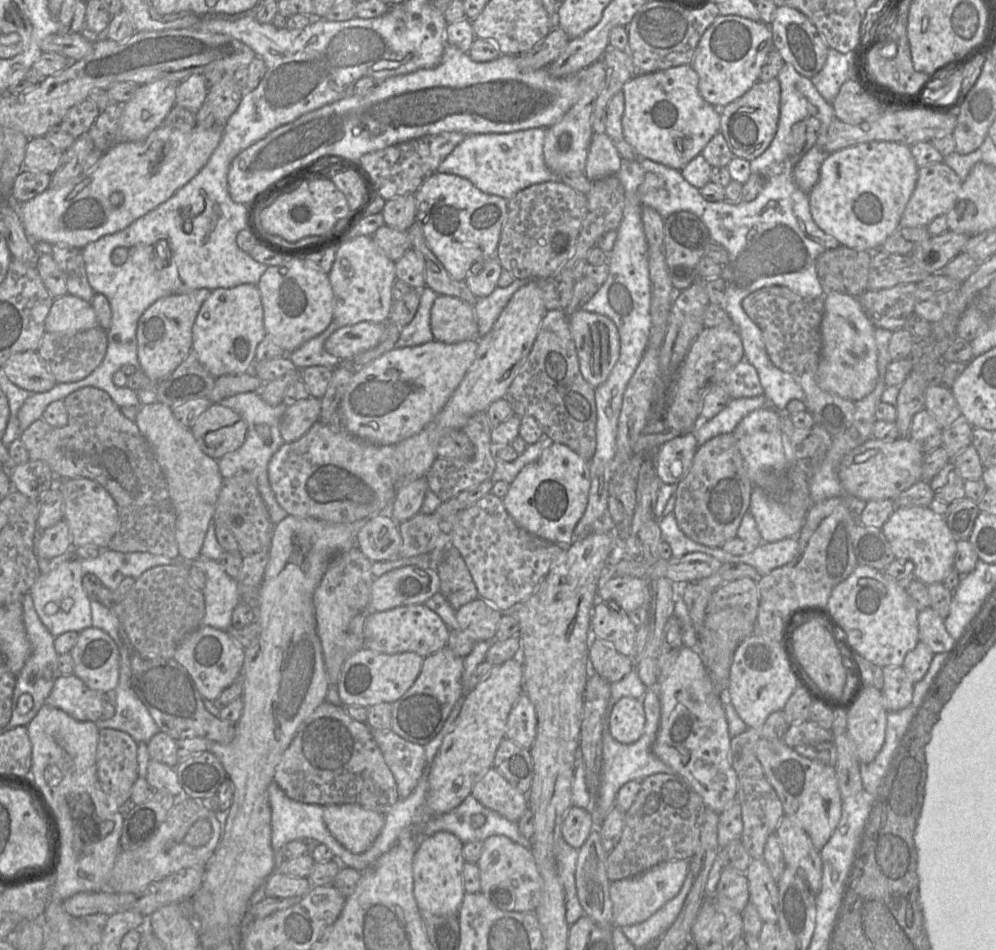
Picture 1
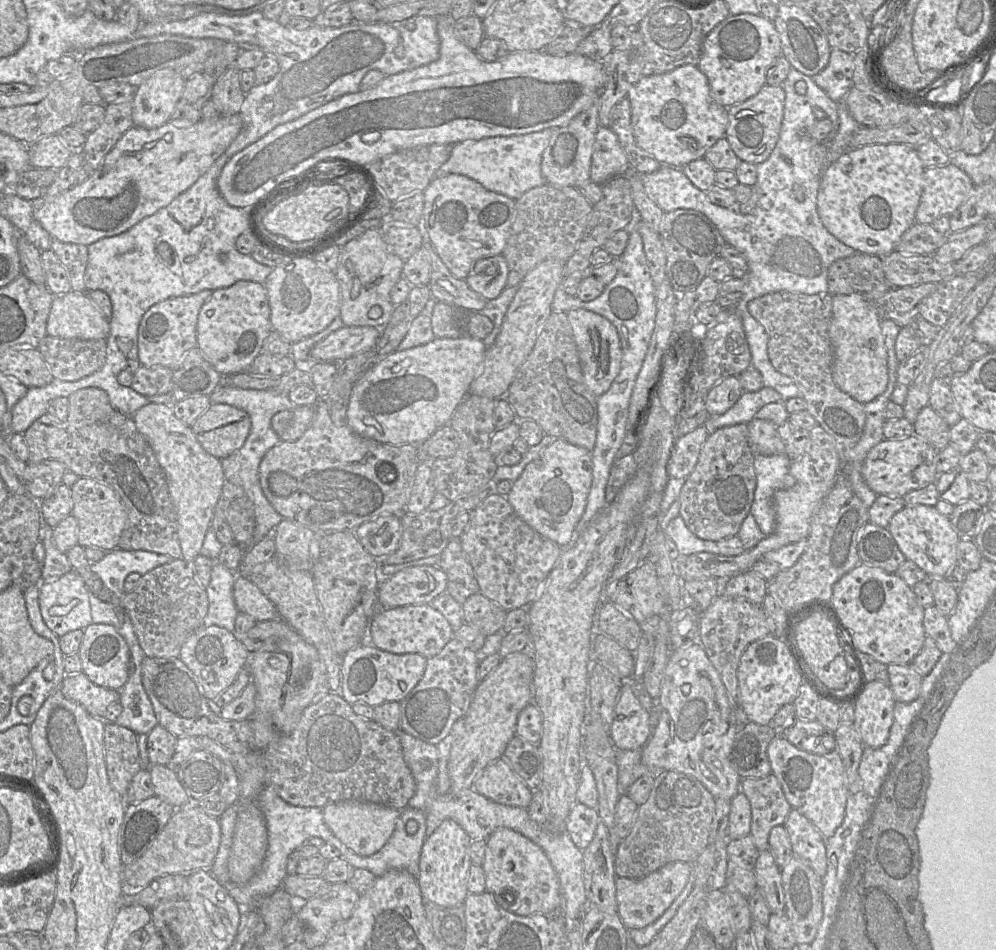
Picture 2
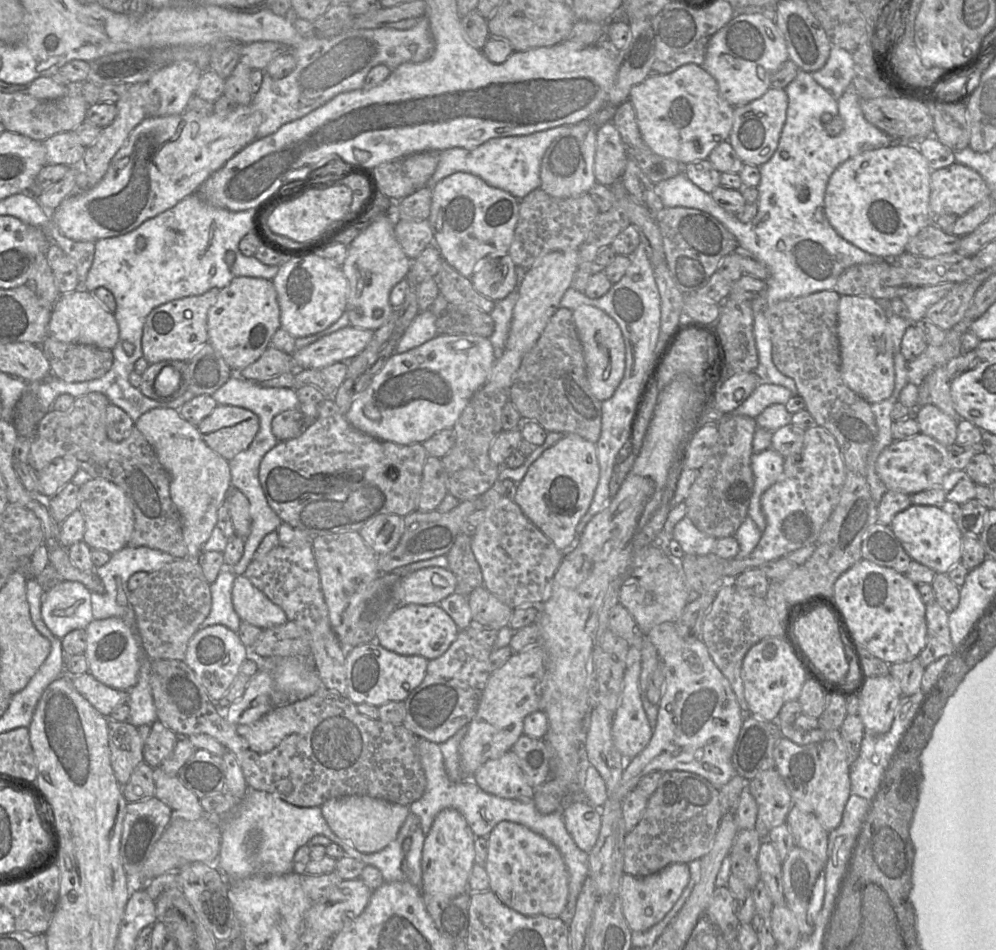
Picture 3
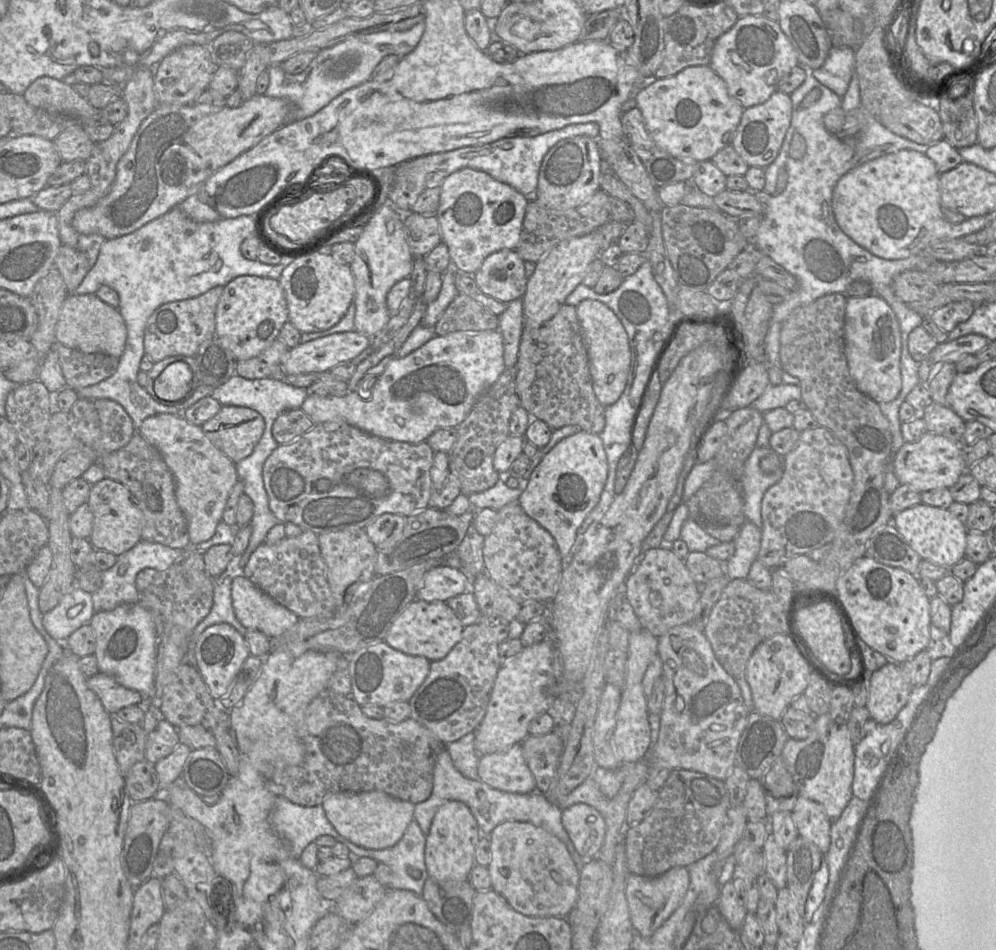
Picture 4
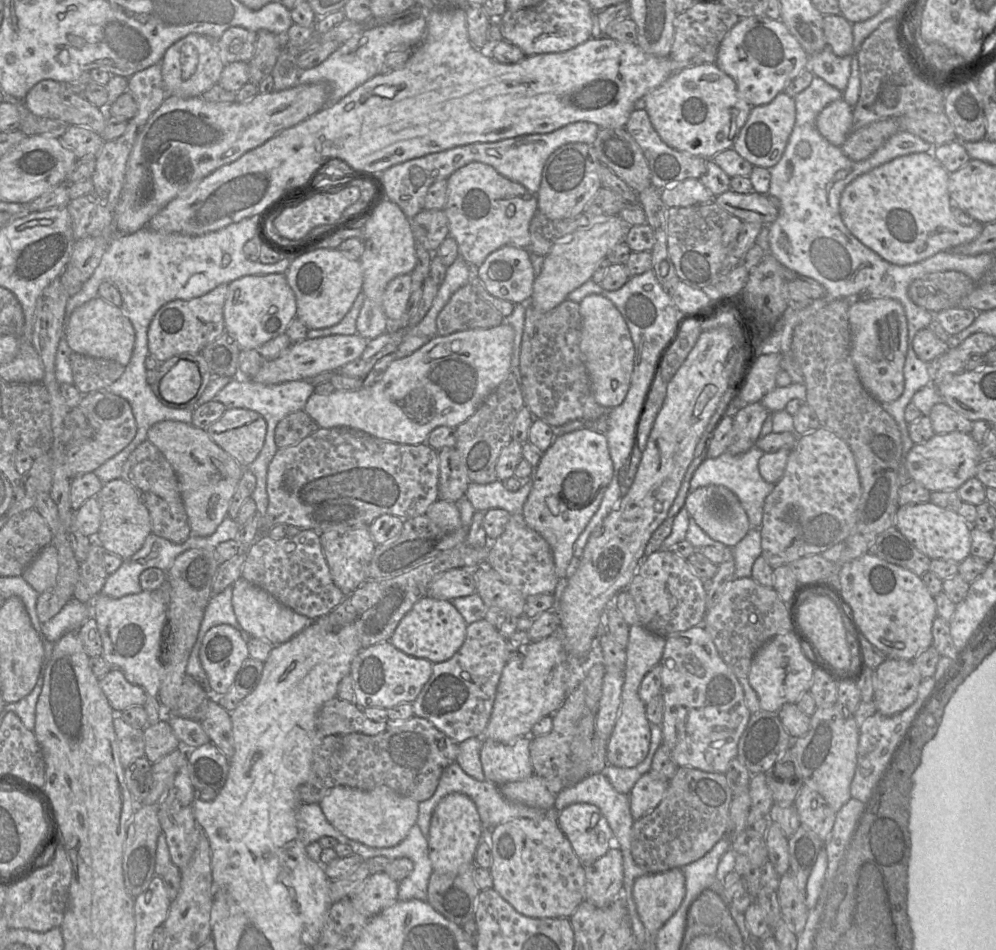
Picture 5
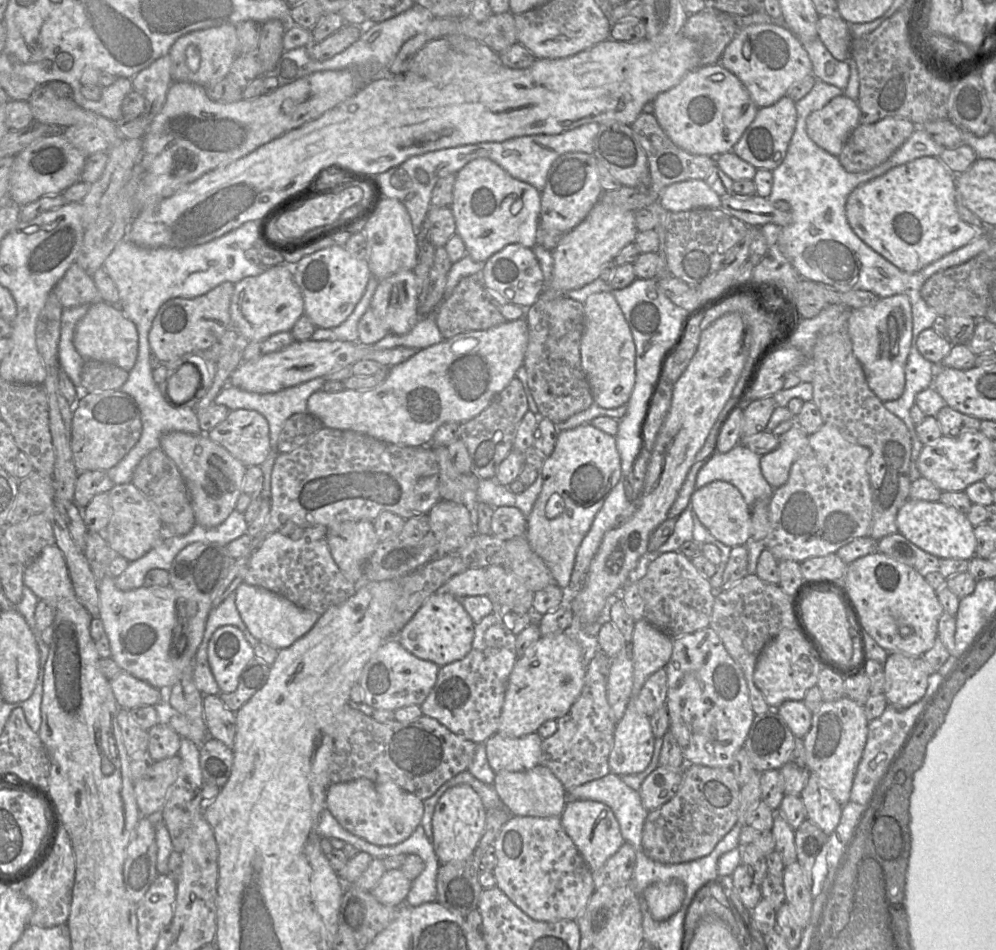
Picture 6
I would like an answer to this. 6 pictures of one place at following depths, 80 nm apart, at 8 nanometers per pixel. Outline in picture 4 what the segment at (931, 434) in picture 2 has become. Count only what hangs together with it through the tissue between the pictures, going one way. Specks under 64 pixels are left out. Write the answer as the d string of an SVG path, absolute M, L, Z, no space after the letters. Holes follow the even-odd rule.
M932 402L923 412L927 431L952 441L962 441L965 421L948 405Z

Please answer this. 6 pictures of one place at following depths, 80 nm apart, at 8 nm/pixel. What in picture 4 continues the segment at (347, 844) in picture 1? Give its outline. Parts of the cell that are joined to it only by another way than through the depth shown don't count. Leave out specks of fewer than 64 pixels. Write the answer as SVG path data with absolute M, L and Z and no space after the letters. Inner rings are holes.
M379 790L333 793L323 800L321 806L341 836L366 849L381 850L394 846L414 820L415 804Z

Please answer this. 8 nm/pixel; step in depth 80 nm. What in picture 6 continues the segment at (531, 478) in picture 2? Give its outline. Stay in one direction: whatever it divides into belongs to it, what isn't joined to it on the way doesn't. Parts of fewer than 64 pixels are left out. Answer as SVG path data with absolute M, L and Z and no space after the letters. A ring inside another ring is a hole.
M590 423L560 431L553 452L545 457L540 474L542 489L527 516L525 536L532 550L550 569L555 583L564 589L570 584L580 543L605 498L621 478L621 459L615 436Z

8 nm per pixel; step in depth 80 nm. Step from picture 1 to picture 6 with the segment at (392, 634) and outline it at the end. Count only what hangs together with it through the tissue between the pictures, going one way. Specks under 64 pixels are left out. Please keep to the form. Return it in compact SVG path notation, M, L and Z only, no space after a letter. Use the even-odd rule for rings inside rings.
M438 591L432 594L413 617L406 623L397 635L396 640L416 657L429 660L439 667L445 666L457 660L463 659L471 650L474 639L475 623L464 609L459 598L454 595Z

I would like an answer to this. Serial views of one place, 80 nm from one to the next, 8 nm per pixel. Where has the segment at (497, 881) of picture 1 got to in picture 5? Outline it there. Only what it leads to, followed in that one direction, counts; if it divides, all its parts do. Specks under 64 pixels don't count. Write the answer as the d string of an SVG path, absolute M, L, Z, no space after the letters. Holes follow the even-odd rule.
M558 817L510 820L493 827L487 837L492 846L492 888L520 914L569 919L585 900L584 864L560 829Z

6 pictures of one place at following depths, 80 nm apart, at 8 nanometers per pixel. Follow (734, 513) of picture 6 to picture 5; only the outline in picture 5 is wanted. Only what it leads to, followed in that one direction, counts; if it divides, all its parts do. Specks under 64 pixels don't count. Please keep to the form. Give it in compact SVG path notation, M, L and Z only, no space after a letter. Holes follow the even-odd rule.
M709 485L689 491L684 507L697 525L713 540L733 548L752 528L736 495L724 486Z

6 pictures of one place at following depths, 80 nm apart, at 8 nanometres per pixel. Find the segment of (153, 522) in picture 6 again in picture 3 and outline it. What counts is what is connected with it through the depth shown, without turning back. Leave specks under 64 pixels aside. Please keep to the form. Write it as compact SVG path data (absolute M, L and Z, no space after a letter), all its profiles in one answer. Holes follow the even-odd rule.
M92 478L79 487L79 507L85 522L83 541L91 549L104 550L110 554L129 544L134 530L132 508L120 487L104 478Z

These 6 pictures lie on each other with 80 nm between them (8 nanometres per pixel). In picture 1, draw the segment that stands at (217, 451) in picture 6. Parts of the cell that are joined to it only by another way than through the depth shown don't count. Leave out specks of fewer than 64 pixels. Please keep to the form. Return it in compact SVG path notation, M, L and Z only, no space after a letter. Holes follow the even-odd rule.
M151 403L139 407L135 424L150 444L161 467L176 511L175 539L179 556L196 559L210 523L213 522L216 501L223 477L218 460L207 456L197 444L190 428L180 423L173 415L172 408L162 403Z

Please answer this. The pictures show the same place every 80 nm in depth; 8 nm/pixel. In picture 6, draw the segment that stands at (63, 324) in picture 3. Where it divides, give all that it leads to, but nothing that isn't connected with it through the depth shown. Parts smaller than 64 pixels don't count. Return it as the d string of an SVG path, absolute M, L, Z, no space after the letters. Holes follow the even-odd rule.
M100 301L92 304L77 324L73 344L84 359L110 363L130 372L138 356L139 335L136 325L126 317L119 306Z

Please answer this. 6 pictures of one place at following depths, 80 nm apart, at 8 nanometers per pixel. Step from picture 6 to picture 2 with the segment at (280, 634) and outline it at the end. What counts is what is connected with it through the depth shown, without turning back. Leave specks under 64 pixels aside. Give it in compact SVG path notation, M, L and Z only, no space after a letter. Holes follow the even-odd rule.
M237 576L233 596L238 611L249 614L256 621L281 619L275 605L247 576Z

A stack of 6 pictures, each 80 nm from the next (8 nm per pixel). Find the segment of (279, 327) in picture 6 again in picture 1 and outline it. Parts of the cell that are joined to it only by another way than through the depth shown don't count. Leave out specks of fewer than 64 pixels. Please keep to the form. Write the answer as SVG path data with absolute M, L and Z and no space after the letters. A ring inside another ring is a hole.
M256 285L212 290L203 302L192 329L192 352L215 378L250 372L257 346L266 336L261 295Z

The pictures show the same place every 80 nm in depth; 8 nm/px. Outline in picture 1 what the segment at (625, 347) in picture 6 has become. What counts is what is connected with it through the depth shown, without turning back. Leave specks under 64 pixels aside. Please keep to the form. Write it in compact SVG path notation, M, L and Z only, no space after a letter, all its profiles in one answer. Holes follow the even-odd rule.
M578 309L568 315L571 334L576 346L579 368L584 379L593 387L609 376L620 354L620 338L615 323L607 316Z

